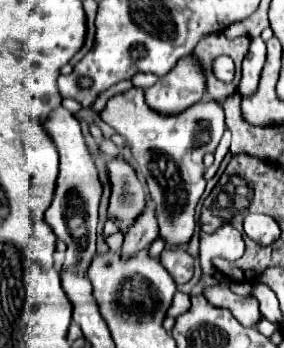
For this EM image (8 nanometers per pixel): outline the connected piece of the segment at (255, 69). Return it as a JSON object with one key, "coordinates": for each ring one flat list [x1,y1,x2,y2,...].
{"coordinates":[[256,37,252,39,250,51,242,61,242,81,238,87,240,95,252,95,256,91,264,61,266,61,266,43,262,41,262,37]]}

